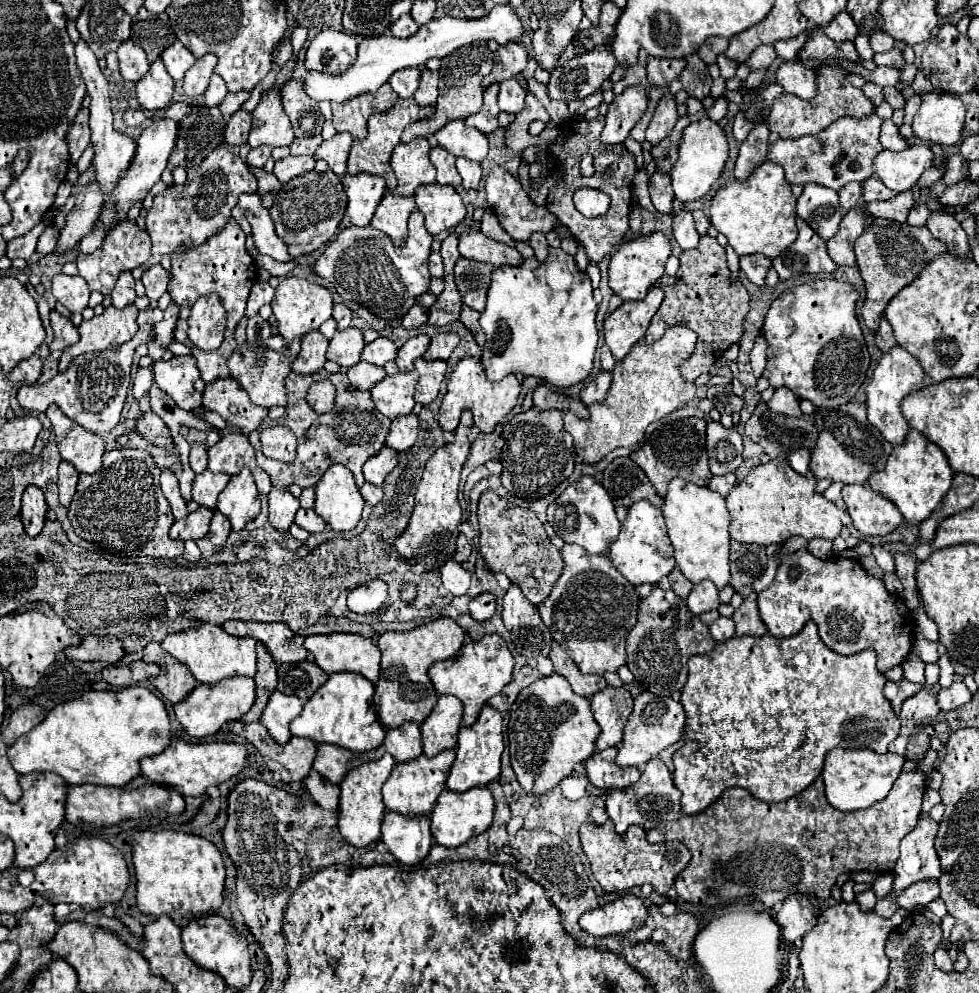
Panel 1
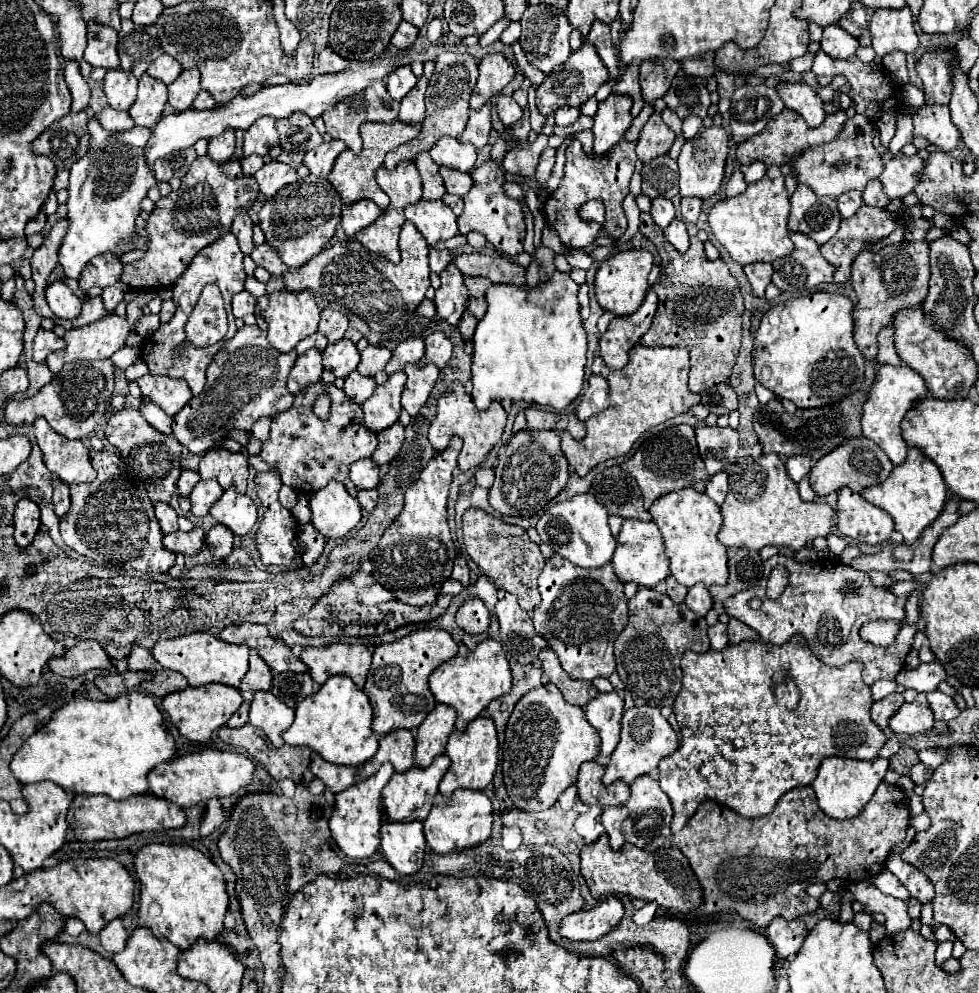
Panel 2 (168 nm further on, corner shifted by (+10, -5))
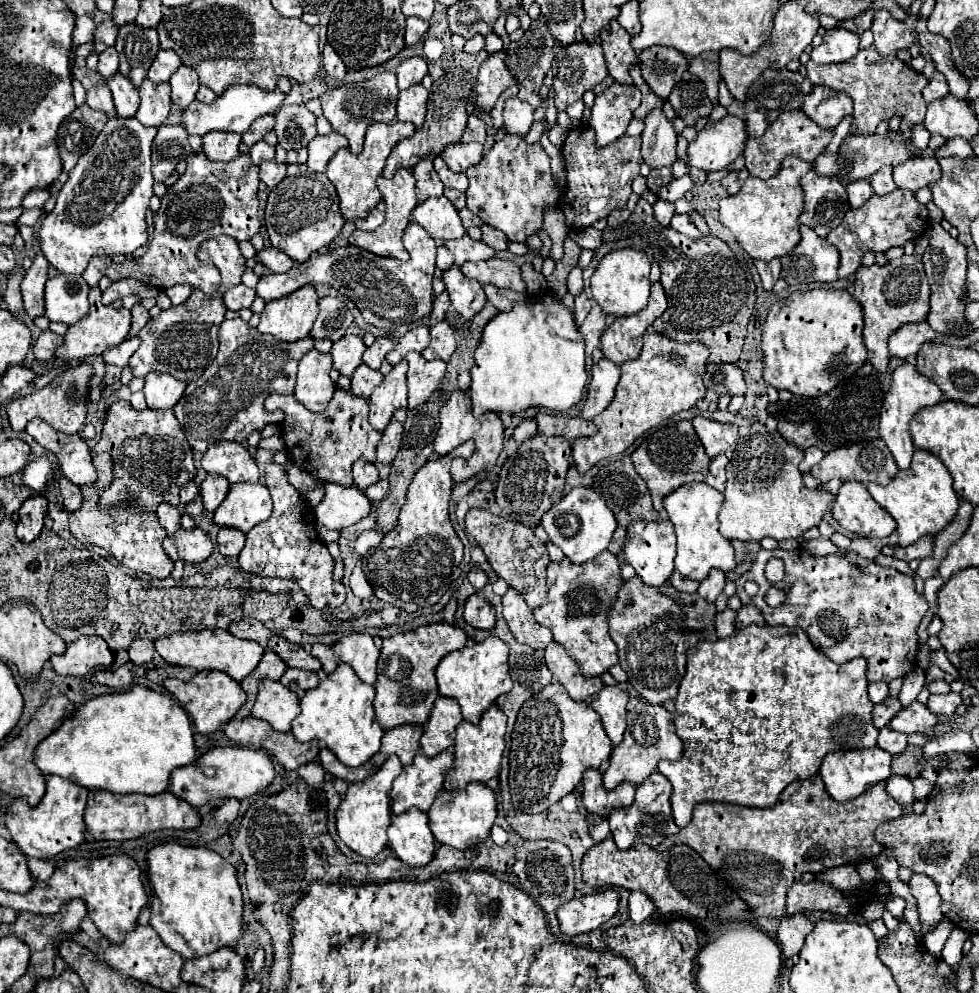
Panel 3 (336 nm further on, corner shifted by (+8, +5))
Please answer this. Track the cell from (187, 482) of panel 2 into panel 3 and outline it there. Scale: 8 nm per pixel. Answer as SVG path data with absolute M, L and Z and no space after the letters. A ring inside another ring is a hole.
M190 482L190 484L186 484L186 488L182 488L182 492L180 492L180 504L186 506L186 504L192 502L196 496L198 496L198 486L196 486L196 482Z

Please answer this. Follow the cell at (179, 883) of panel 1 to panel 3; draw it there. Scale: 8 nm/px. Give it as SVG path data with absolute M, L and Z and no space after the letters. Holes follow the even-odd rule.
M160 844L148 852L148 874L154 888L150 924L162 942L184 960L208 956L224 946L232 948L244 934L244 902L236 870L222 856L206 848Z

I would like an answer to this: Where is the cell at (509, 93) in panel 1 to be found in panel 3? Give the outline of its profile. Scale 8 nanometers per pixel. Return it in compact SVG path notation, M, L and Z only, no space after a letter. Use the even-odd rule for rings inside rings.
M510 96L504 104L504 130L508 134L526 136L534 122L532 112L534 112L534 108L530 104L518 100L516 96Z

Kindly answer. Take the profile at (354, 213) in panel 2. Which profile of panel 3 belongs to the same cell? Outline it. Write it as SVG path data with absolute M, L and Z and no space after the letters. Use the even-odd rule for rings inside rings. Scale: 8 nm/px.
M378 202L378 206L370 212L370 216L366 220L362 220L362 224L356 224L356 228L376 230L382 222L384 222L384 202Z

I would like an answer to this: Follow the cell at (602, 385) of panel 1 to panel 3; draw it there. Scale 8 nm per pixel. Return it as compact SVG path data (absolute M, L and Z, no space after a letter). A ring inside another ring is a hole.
M602 358L598 364L592 366L592 378L588 384L588 398L582 408L584 420L592 420L594 416L598 416L602 410L608 408L608 404L614 398L618 378L620 378L620 368L606 358Z

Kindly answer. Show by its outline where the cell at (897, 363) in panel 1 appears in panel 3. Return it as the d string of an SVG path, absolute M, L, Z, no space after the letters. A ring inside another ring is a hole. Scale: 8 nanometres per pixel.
M904 364L904 366L894 370L892 386L886 394L882 414L880 414L880 438L890 448L890 452L894 456L896 464L900 466L900 470L910 468L910 460L912 460L912 454L914 454L914 444L912 444L912 436L910 436L910 430L908 430L912 416L916 412L920 412L922 408L936 406L940 402L942 402L942 390L930 378L922 376L912 364Z

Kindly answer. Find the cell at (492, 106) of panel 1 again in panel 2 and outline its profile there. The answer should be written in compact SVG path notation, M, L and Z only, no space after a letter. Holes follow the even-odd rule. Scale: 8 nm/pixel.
M486 102L480 110L470 110L470 118L468 118L466 130L460 136L462 142L472 142L476 148L486 146L488 136L490 136L490 130L492 130L490 110L492 110L492 104L490 102Z

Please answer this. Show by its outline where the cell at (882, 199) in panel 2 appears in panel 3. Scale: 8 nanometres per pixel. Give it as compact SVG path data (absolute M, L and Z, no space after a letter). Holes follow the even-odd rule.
M880 168L880 170L870 178L870 182L872 182L874 192L876 192L876 194L882 194L882 196L896 190L896 184L894 184L894 180L892 180L892 168Z

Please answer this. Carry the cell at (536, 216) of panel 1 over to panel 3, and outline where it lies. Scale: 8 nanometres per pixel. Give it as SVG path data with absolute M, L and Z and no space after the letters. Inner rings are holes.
M506 134L484 154L482 164L466 172L470 186L466 190L468 208L482 218L484 224L502 230L508 240L526 244L526 238L542 230L544 208L554 204L554 184L550 174L550 158L540 144L528 144L520 136Z

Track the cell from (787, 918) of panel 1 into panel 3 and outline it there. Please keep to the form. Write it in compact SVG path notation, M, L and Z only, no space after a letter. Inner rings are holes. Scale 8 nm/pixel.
M794 914L790 918L782 918L778 926L778 944L786 958L800 954L806 936L812 932L812 922L804 914Z

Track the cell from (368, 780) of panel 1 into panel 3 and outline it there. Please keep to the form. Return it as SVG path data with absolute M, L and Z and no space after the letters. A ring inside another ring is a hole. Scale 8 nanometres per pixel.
M390 756L376 774L372 774L370 778L362 780L362 782L350 784L336 810L338 836L350 850L354 850L356 854L360 854L364 858L374 858L388 844L386 830L392 822L390 790L392 790L392 782L396 780L396 776L400 772L402 772L402 764L400 764L398 756Z

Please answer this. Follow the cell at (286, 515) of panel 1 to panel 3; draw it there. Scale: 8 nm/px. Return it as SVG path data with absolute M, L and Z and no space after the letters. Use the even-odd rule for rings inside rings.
M268 464L264 472L264 484L268 486L272 500L274 500L274 512L272 516L254 526L246 534L246 546L242 548L238 556L240 570L264 578L290 578L296 580L306 594L310 606L318 610L332 610L338 608L344 598L346 590L342 582L336 582L332 578L334 560L326 548L324 542L320 542L316 532L316 518L310 510L308 502L300 496L300 492L288 482L286 468L280 464Z

